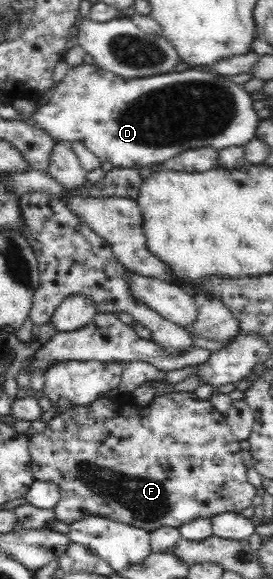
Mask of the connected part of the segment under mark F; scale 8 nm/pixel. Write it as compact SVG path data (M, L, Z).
M169 393L169 395L155 396L155 399L146 407L129 405L121 407L117 404L117 399L97 399L89 403L89 407L75 407L71 410L65 410L52 417L46 429L41 433L32 432L29 435L29 453L31 460L31 469L34 478L37 481L52 481L59 486L61 494L60 500L54 507L56 519L61 523L73 523L83 516L101 515L105 518L111 518L124 524L131 524L133 527L145 528L145 531L151 533L158 527L181 527L190 521L199 518L212 518L223 512L240 513L242 509L252 505L255 497L256 488L248 482L247 466L243 464L241 458L241 447L239 440L233 436L227 425L225 415L218 410L208 400L199 399L195 393Z

